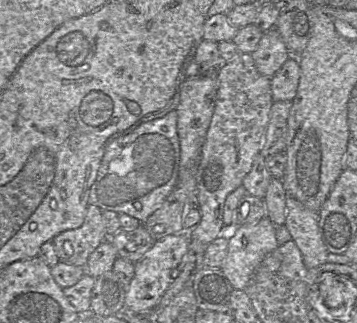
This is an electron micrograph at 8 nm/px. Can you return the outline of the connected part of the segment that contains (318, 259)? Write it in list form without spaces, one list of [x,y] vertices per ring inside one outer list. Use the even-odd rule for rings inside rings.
[[[286,197],[286,219],[284,225],[299,248],[308,269],[327,262],[328,251],[319,228],[319,212],[305,207],[295,198]]]

